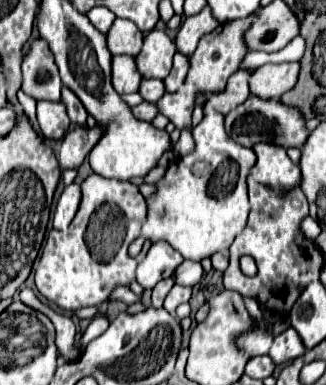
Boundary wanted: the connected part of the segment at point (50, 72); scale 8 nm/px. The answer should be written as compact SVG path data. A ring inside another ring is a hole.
M34 40L22 60L22 90L34 100L60 100L60 74L46 40Z

